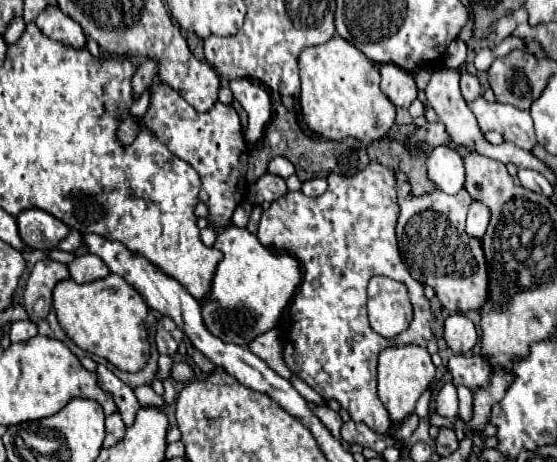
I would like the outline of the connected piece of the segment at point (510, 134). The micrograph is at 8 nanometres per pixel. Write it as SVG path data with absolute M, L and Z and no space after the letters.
M482 97L468 103L468 107L476 115L484 133L496 131L504 139L515 139L515 142L517 139L517 145L526 150L531 150L537 144L532 117L528 111L520 111L514 105L488 103Z

